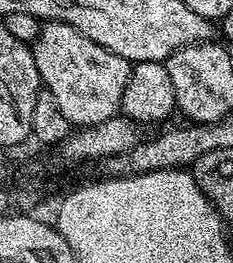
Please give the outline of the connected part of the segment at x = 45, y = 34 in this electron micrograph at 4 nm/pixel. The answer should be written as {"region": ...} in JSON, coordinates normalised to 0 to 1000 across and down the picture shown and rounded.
{"region":[[[215,76],[172,95],[172,122],[129,171],[146,251],[163,251],[176,323],[215,357],[232,357],[232,388],[249,388],[266,433],[318,479],[391,479],[433,471],[515,426],[524,342],[541,342],[541,312],[567,278],[567,243],[541,221],[421,175],[421,160],[386,160],[318,99],[262,76]]]}

